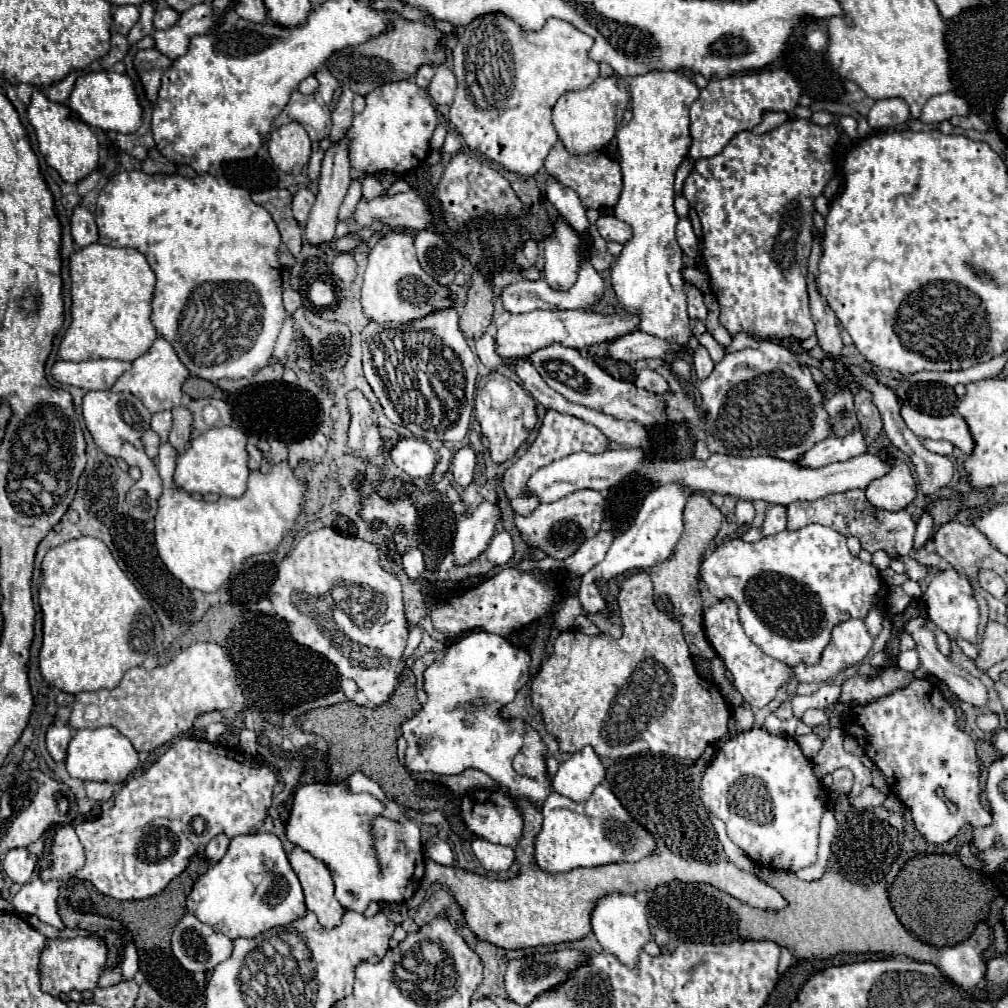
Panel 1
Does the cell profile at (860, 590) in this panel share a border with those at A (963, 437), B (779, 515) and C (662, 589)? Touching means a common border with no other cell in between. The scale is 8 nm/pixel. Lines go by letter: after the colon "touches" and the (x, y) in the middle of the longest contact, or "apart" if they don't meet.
A: apart
B: touches (774, 533)
C: touches (700, 561)

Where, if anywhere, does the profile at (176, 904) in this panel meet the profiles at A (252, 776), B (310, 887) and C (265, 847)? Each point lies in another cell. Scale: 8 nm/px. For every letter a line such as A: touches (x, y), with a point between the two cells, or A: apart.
A: touches (136, 899)
B: apart
C: touches (192, 885)

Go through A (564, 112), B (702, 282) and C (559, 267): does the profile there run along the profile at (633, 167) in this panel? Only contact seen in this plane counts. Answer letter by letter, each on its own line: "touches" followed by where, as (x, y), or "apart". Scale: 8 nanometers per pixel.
A: touches (628, 94)
B: touches (682, 276)
C: apart

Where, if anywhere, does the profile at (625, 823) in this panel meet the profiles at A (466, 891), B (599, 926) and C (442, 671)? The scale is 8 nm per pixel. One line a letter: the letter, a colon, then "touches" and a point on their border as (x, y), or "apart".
A: touches (606, 863)
B: apart
C: touches (545, 800)

